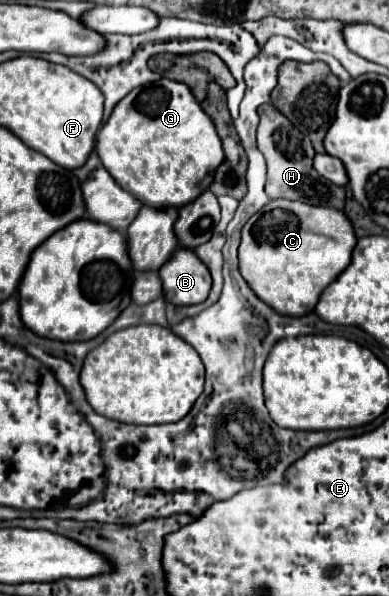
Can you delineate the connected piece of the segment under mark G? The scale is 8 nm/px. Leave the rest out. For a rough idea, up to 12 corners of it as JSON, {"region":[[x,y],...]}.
{"region":[[137,87],[97,135],[141,203],[179,209],[223,161],[189,87]]}

